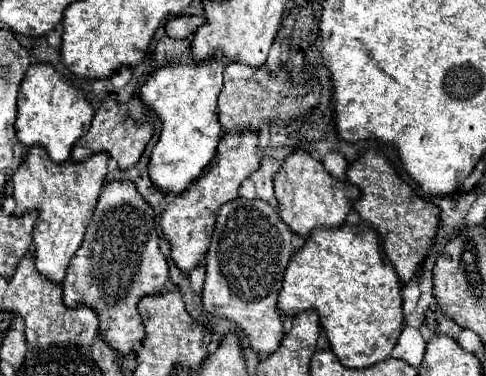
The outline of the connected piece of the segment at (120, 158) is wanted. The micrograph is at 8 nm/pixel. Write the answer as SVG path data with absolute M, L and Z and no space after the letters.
M106 97L94 119L92 119L92 125L88 129L88 133L74 145L72 149L72 161L82 161L94 153L108 153L112 159L116 159L116 163L122 167L122 169L130 169L138 163L140 155L144 153L144 147L148 145L150 137L154 133L154 125L152 123L140 123L140 121L134 121L132 117L128 115L120 115L120 103L112 97Z

